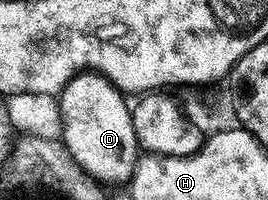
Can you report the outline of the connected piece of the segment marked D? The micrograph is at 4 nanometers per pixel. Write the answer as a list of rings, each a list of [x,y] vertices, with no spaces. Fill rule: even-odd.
[[[93,70],[74,76],[57,97],[62,116],[61,141],[76,162],[101,182],[129,181],[138,164],[140,145],[132,126],[131,105],[115,84]]]

